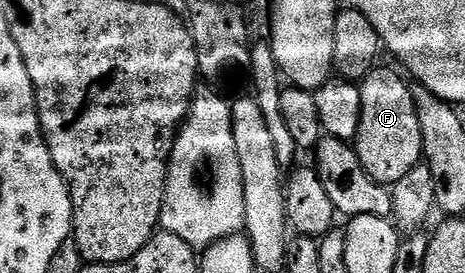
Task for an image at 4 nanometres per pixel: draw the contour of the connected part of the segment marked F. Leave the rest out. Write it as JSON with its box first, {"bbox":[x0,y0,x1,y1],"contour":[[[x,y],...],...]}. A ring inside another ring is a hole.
{"bbox":[352,66,423,186],"contour":[[[375,66],[360,81],[362,113],[358,135],[352,147],[357,152],[364,170],[378,184],[392,186],[408,174],[417,164],[423,163],[420,122],[416,118],[416,106],[410,93],[410,84],[402,81],[401,71]]]}

